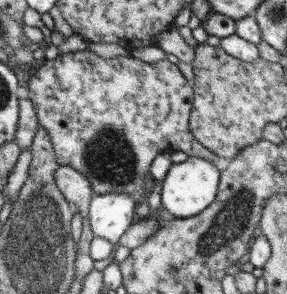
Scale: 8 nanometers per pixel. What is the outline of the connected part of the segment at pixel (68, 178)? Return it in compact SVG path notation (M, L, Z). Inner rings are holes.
M59 166L54 173L57 187L65 199L82 215L83 224L88 226L88 211L94 195L92 185L86 175L71 166Z

